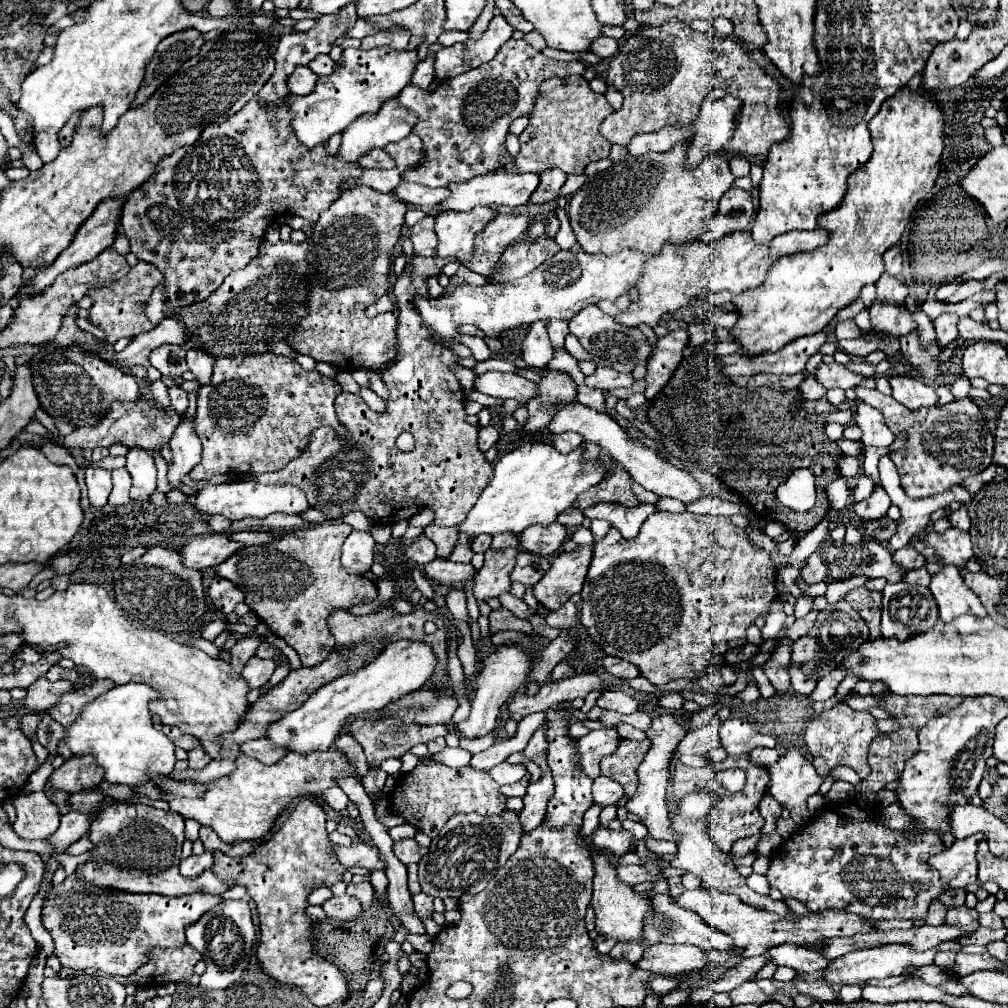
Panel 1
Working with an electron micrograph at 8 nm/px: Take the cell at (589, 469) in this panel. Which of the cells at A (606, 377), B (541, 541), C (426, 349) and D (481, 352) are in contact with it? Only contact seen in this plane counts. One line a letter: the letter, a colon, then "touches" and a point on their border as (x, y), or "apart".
A: apart
B: touches (536, 524)
C: touches (477, 498)
D: apart

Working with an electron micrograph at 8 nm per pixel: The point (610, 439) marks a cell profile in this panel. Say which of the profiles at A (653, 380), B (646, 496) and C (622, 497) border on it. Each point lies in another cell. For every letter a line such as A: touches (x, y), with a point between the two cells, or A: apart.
A: apart
B: touches (645, 488)
C: touches (618, 462)

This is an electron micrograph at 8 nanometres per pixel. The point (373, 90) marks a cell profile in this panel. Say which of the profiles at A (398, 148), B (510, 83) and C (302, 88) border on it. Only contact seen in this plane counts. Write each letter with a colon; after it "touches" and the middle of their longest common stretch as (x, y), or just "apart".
A: apart
B: touches (403, 88)
C: touches (306, 94)

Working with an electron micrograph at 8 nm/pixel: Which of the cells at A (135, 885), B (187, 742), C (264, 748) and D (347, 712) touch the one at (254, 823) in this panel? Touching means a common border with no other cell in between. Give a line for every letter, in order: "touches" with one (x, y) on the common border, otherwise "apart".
A: touches (178, 813)
B: apart
C: touches (262, 762)
D: touches (308, 752)

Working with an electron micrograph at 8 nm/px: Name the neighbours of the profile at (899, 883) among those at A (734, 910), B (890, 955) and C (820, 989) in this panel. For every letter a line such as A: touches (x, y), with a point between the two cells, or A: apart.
A: touches (841, 910)
B: apart
C: apart

